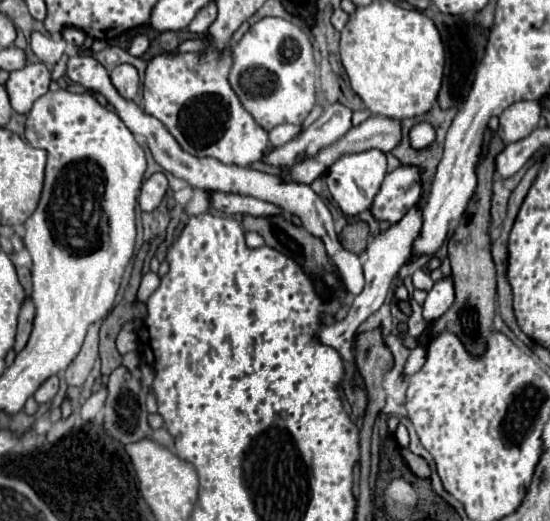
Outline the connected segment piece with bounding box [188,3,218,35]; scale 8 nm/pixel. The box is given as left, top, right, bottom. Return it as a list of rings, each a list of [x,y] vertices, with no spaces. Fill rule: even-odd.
[[[208,5],[208,7],[204,7],[196,17],[194,17],[194,21],[190,23],[190,31],[192,33],[196,33],[196,35],[204,35],[206,31],[208,31],[208,27],[210,27],[210,23],[214,23],[214,19],[216,19],[216,15],[218,15],[218,11],[216,11],[216,5]]]

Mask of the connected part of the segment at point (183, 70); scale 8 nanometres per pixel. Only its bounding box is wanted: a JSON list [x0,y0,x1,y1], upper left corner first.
[144,47,268,167]

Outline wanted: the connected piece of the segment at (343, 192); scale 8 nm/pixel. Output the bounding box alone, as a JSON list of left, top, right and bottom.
[326,149,386,215]

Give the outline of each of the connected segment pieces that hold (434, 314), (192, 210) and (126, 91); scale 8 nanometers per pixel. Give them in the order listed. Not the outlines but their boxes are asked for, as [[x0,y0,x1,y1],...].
[[424,277,454,321],[184,189,210,217],[110,65,138,101]]

